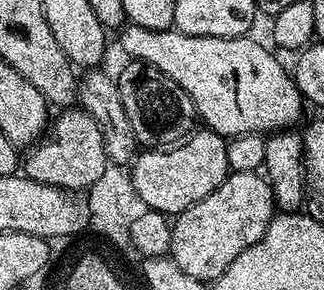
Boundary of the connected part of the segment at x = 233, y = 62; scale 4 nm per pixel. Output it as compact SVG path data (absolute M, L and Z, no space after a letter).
M129 24L120 31L119 37L126 59L146 62L171 76L191 96L198 119L226 139L240 134L268 136L298 125L303 99L293 83L292 73L281 67L268 45L260 46L253 36L204 38L184 34L176 28L152 30Z

